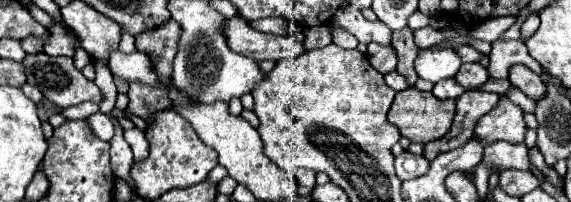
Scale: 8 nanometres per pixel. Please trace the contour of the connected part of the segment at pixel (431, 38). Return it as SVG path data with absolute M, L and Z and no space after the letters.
M426 26L426 28L420 28L414 32L414 38L416 38L416 46L418 48L430 48L438 42L446 42L444 34L432 26Z

